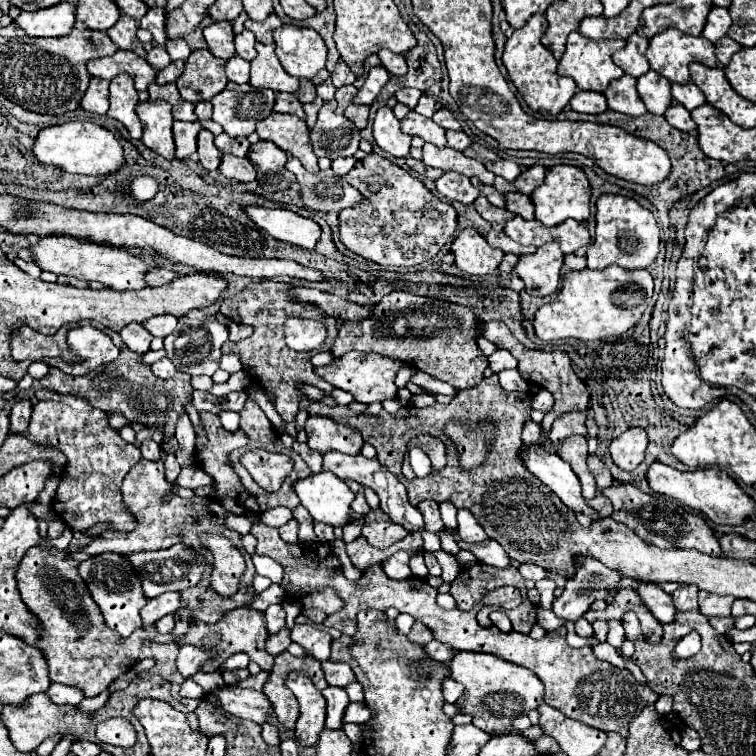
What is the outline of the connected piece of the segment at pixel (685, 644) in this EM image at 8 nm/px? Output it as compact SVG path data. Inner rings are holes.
M689 632L687 636L683 636L675 648L673 648L673 658L689 658L695 656L701 648L701 638L697 632Z

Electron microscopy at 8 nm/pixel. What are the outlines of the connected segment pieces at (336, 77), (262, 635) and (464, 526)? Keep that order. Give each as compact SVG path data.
M343 60L337 62L337 66L335 66L333 74L331 74L331 80L333 80L333 84L335 84L337 88L341 88L341 86L345 86L345 84L353 84L355 78L357 78L357 76L349 70L349 66L347 66Z
M233 608L229 612L223 614L223 618L215 624L205 624L205 622L193 622L189 624L189 630L185 632L185 636L175 638L175 644L181 648L185 644L203 648L203 650L211 650L215 660L207 660L207 664L203 664L201 672L217 672L223 662L237 652L245 652L249 654L251 660L255 660L261 670L271 672L273 668L273 656L269 656L265 652L265 642L267 642L267 626L265 626L265 616L253 608Z
M459 510L457 522L459 522L457 530L461 534L461 540L465 540L465 542L483 542L483 540L487 540L485 530L481 528L481 524L475 520L475 516L469 510Z

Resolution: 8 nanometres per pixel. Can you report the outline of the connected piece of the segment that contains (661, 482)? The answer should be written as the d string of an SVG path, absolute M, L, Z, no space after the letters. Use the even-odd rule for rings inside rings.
M653 462L647 470L647 482L653 492L661 492L665 496L671 496L679 500L681 504L705 514L715 524L729 524L739 526L747 518L753 518L755 514L755 502L737 486L737 482L723 472L721 468L705 468L705 470L691 470L691 472L679 472L667 464Z

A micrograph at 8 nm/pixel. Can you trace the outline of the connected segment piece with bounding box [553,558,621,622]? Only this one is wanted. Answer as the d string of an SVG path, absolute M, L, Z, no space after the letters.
M583 558L575 576L567 580L563 594L553 602L555 616L577 622L591 606L591 602L613 594L615 584L619 584L621 574L603 566L593 558Z

